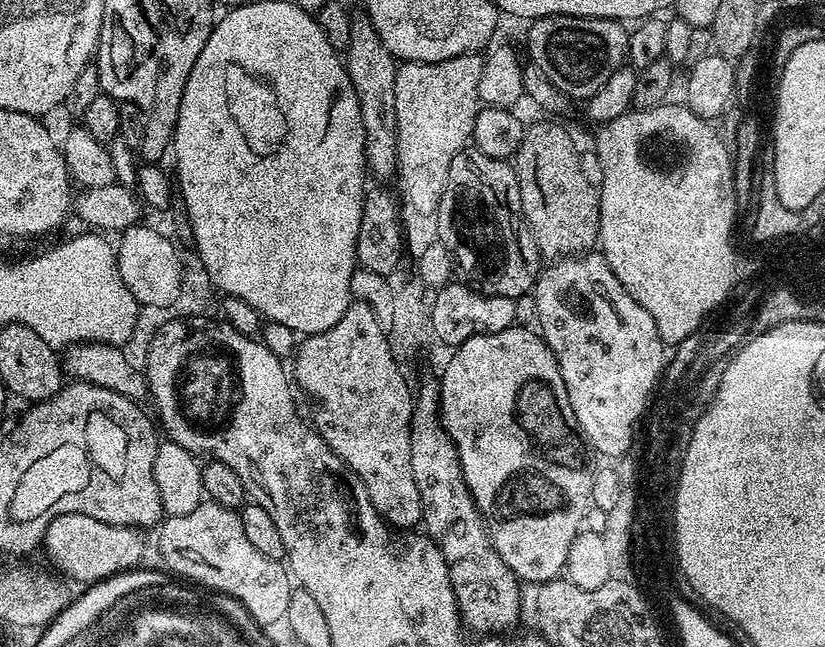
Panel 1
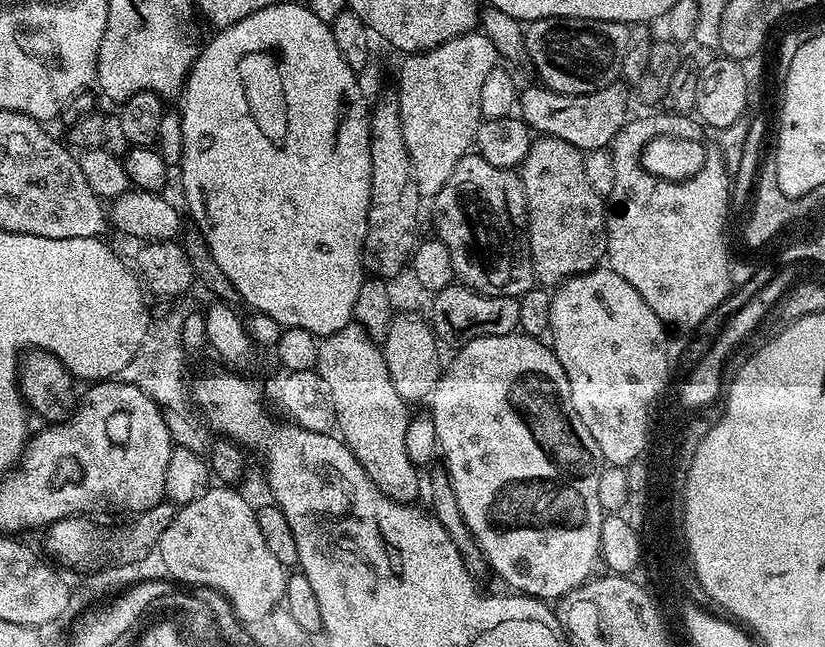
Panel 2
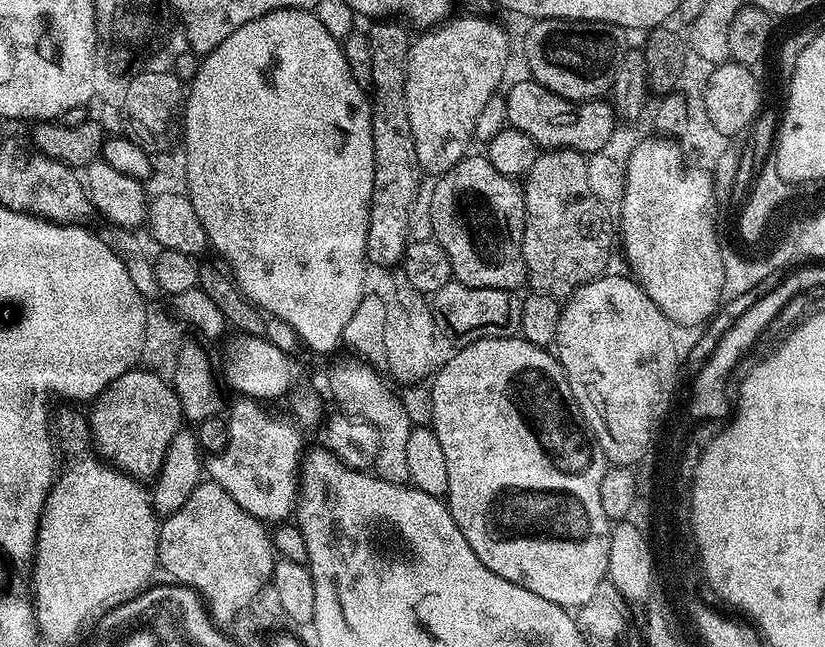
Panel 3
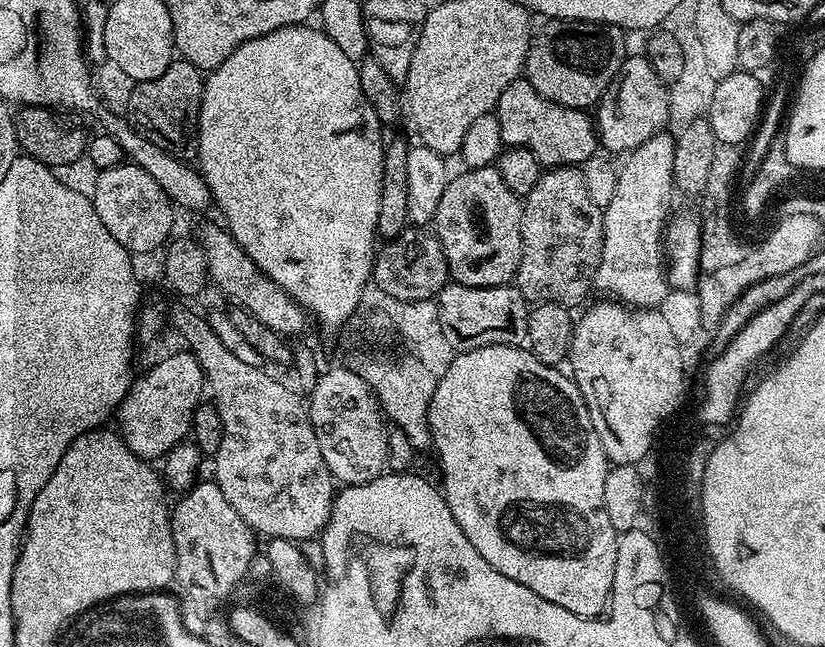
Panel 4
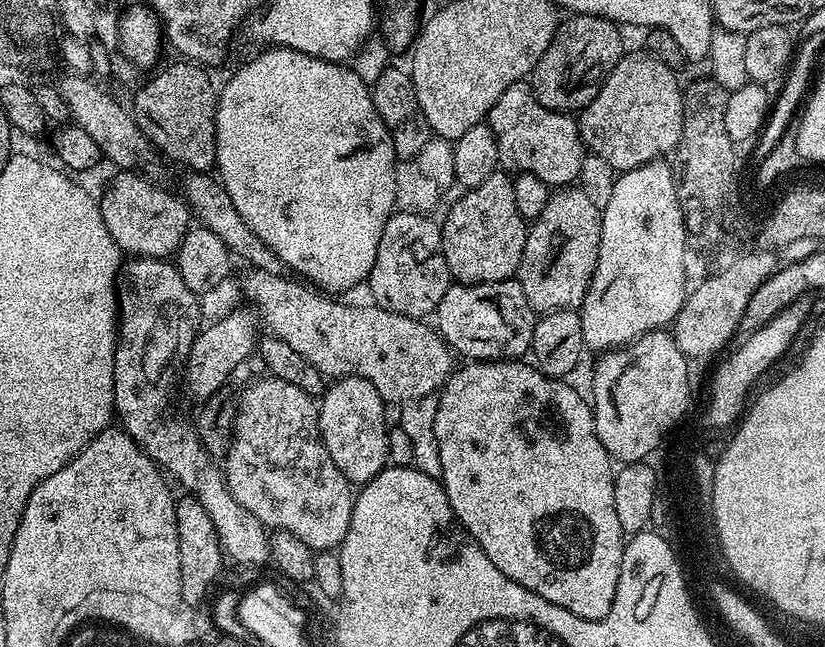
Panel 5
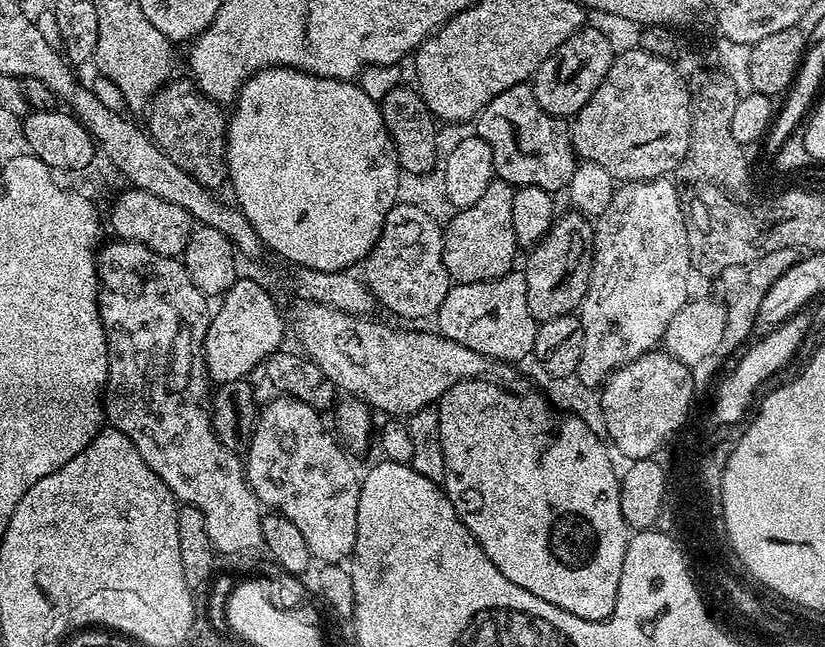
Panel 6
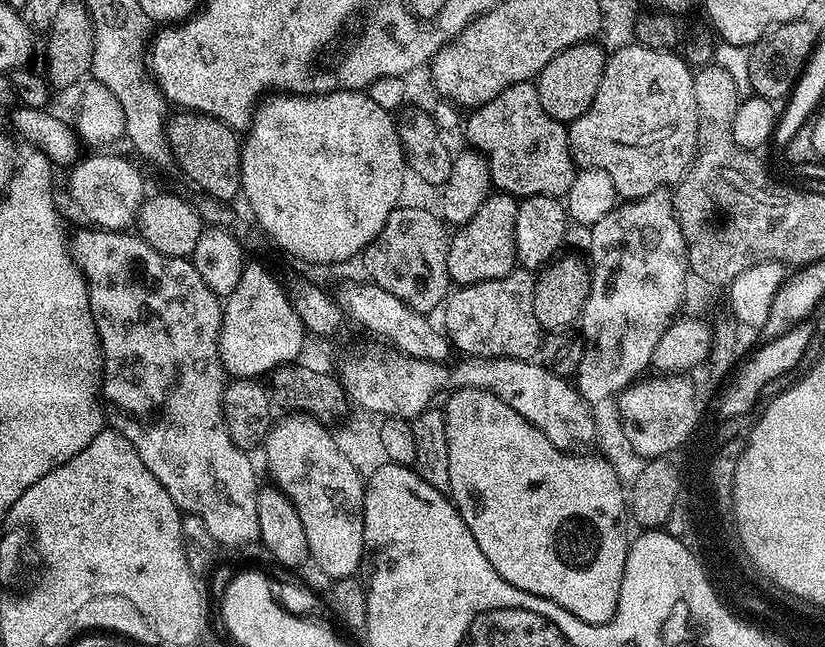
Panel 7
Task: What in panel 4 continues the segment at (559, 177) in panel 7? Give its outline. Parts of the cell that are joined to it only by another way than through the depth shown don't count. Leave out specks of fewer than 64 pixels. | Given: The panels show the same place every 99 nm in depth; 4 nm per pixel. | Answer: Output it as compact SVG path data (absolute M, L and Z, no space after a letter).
M526 78L510 82L498 98L494 114L498 118L498 130L502 130L502 142L509 148L528 148L545 169L583 166L598 152L598 133L593 117L585 109L562 106L550 102L530 86Z

